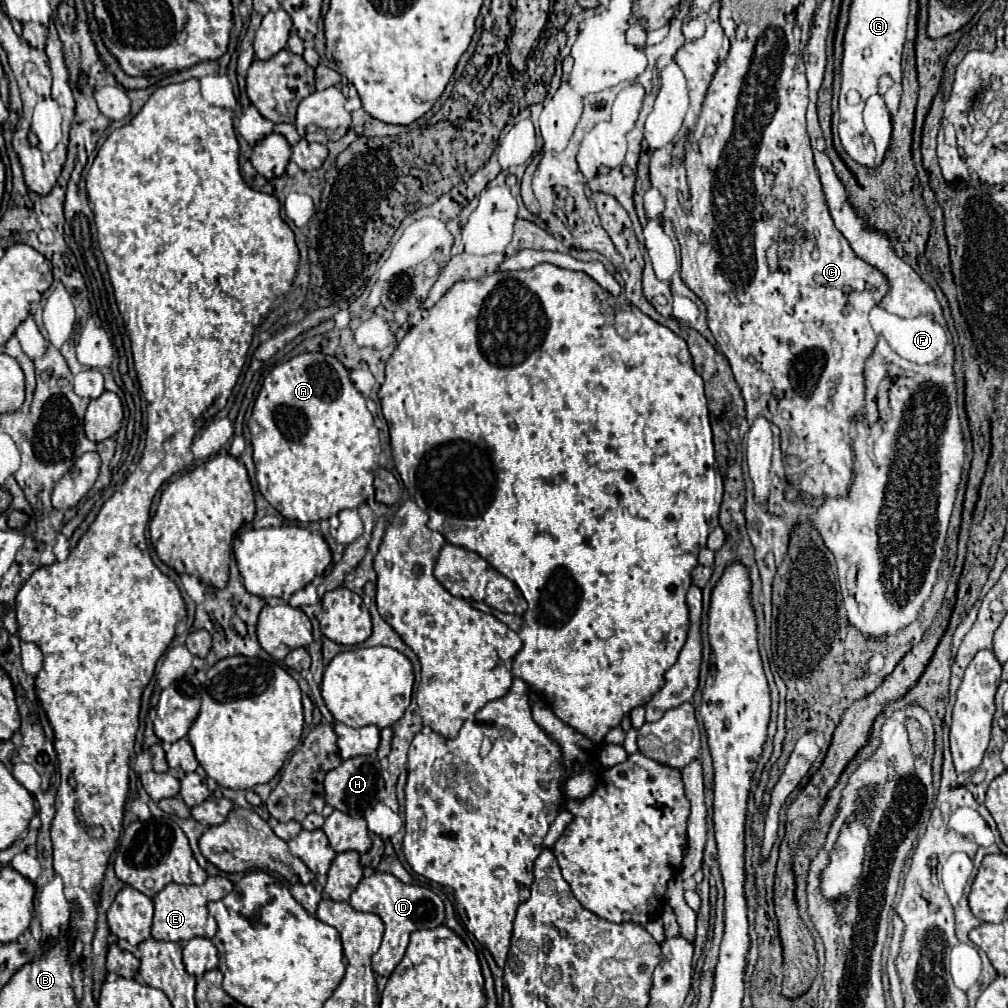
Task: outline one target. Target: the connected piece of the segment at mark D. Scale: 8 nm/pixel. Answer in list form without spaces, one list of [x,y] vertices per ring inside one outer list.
[[[374,872],[372,876],[362,878],[356,890],[352,892],[348,904],[360,912],[374,912],[384,920],[386,930],[384,930],[382,946],[372,956],[372,968],[380,976],[390,976],[392,970],[398,966],[398,962],[402,960],[406,952],[410,932],[420,930],[420,928],[436,928],[444,922],[444,904],[432,890],[424,886],[404,884],[388,872]]]

